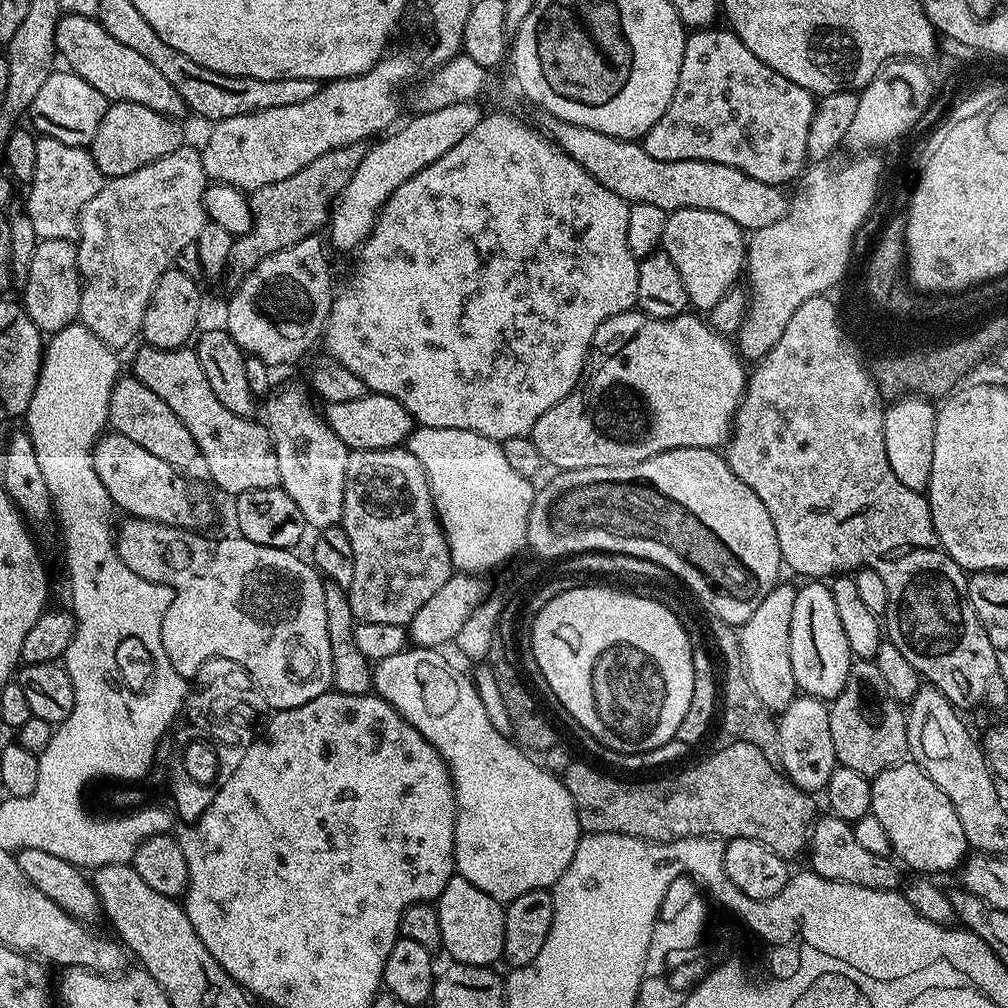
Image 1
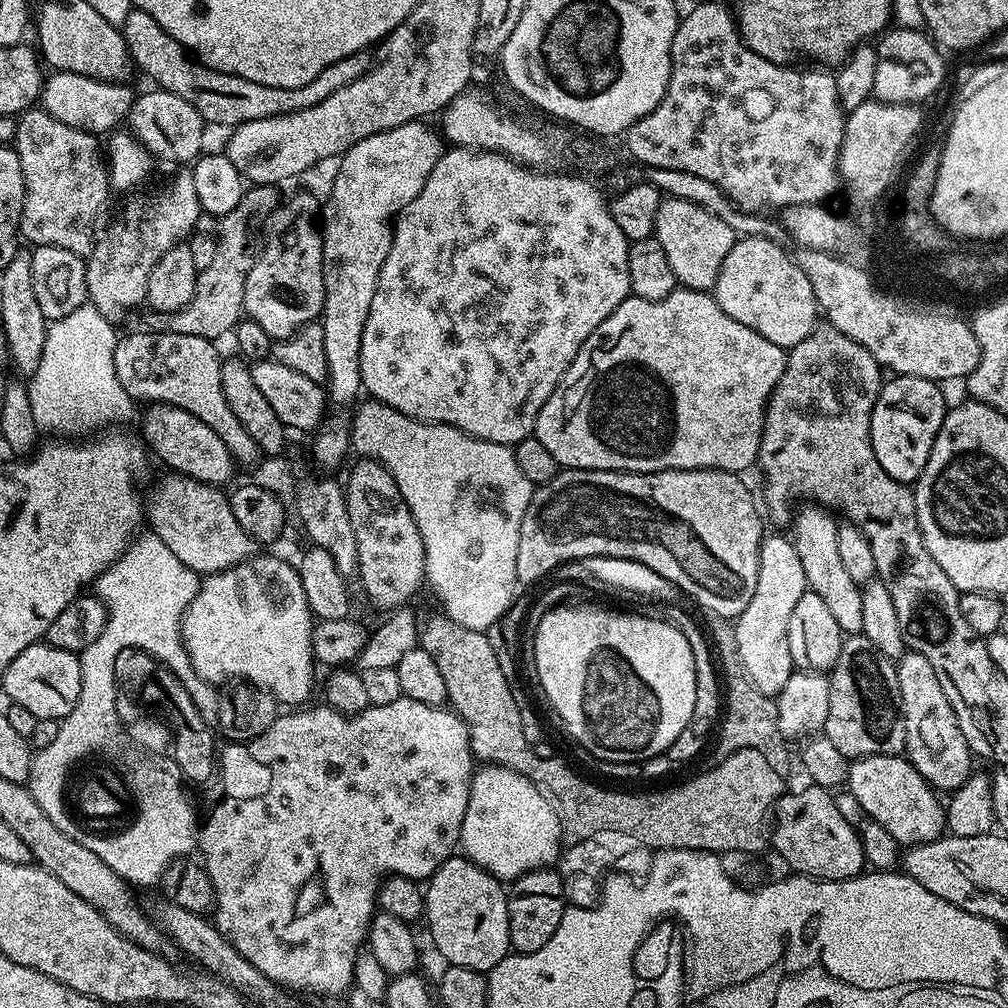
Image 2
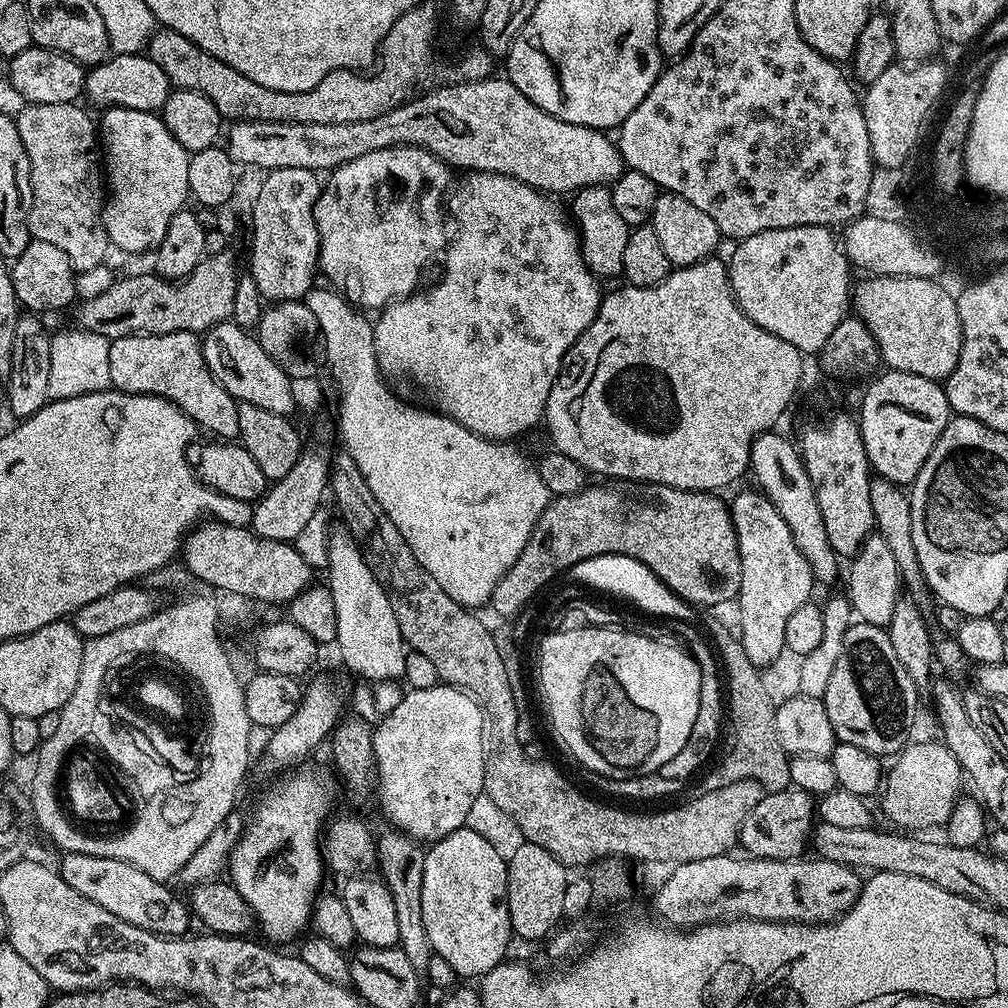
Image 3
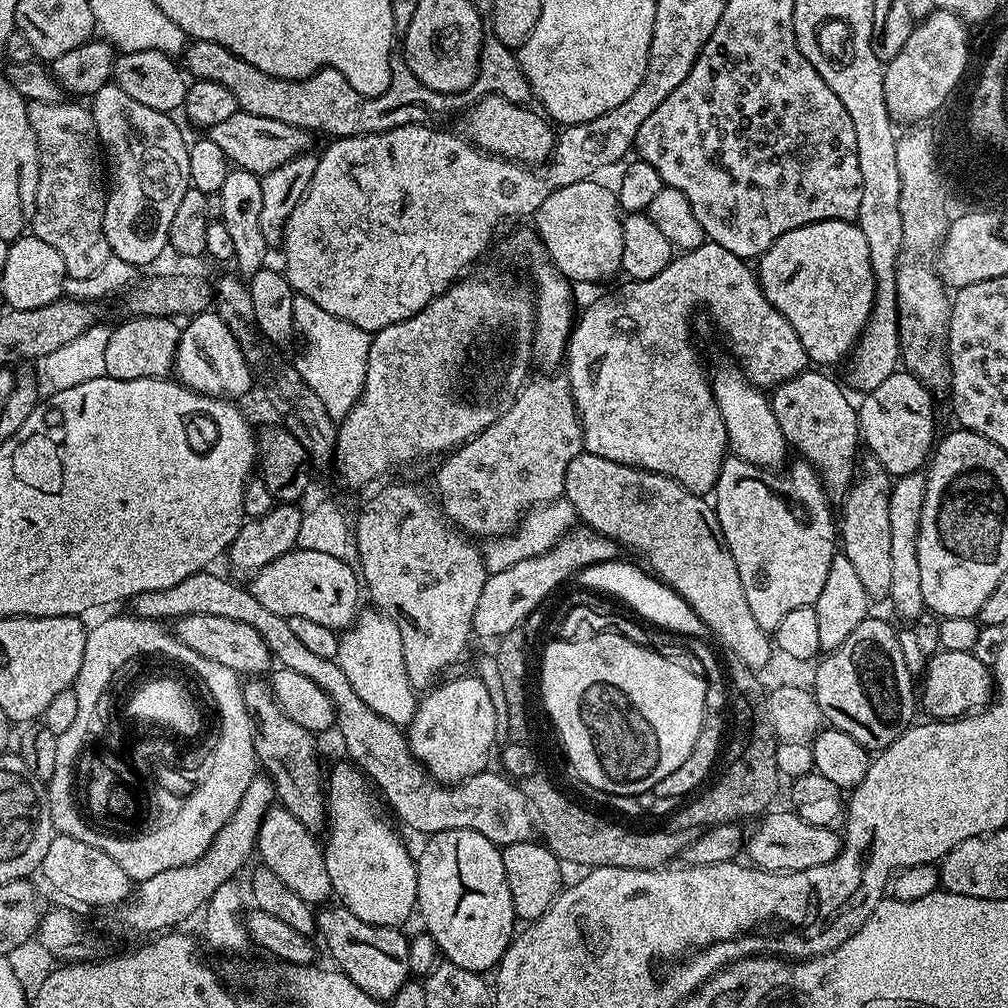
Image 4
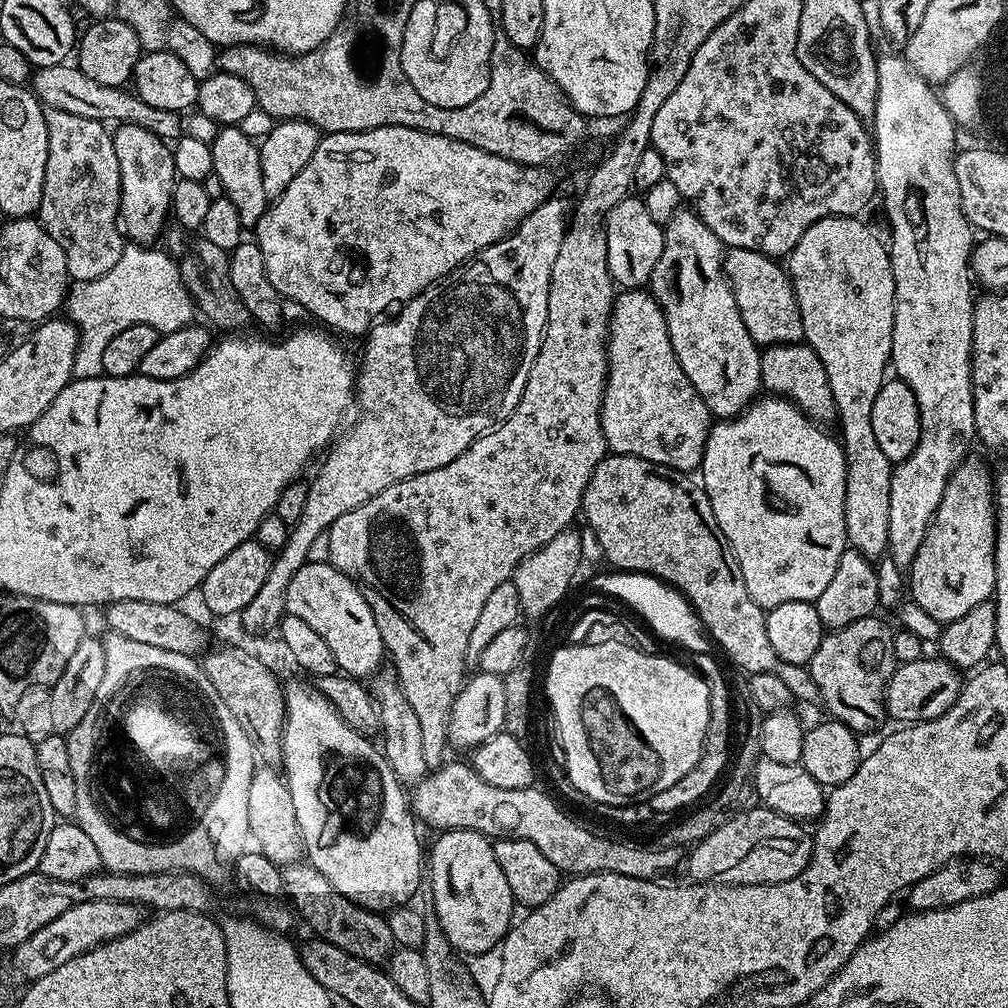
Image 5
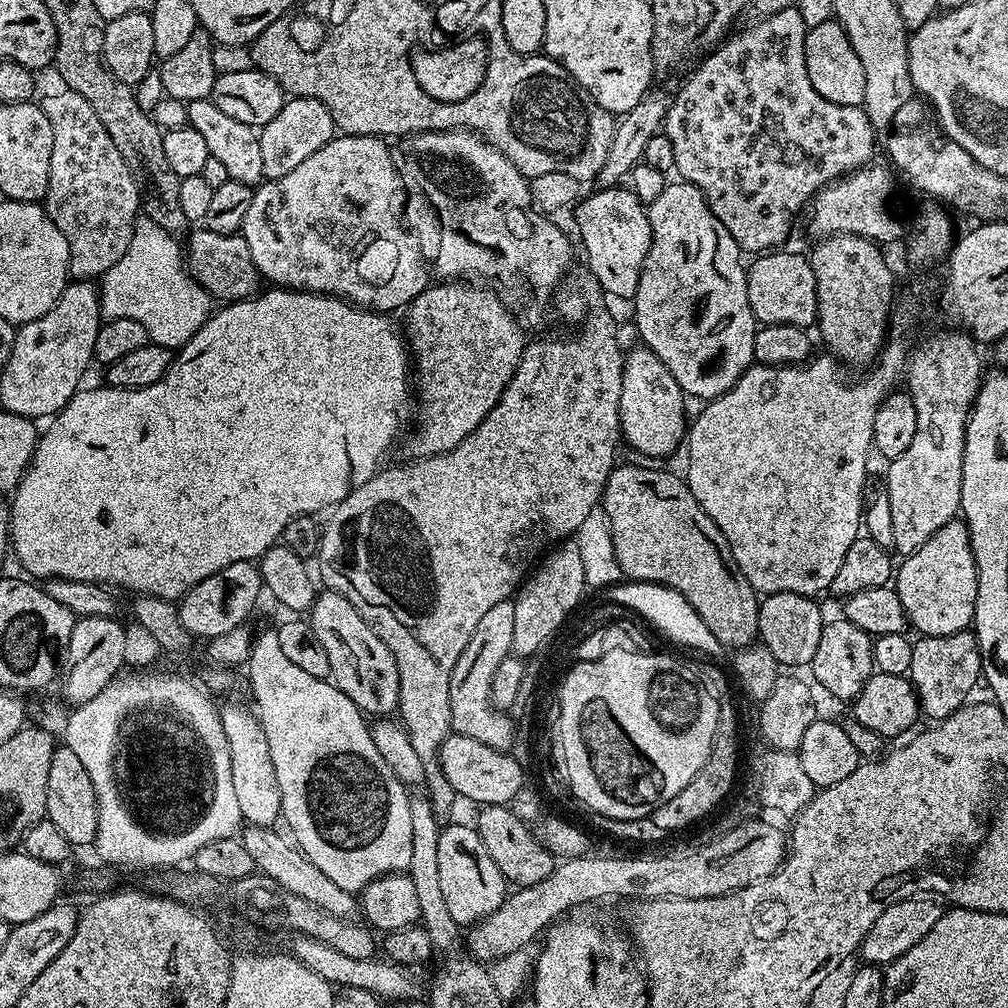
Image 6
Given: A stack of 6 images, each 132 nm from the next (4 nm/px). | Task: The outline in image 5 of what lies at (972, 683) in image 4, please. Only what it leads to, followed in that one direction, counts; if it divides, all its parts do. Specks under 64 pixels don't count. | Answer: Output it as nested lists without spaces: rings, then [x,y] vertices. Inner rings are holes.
[[[921,658],[899,665],[892,673],[888,688],[884,692],[885,713],[891,719],[893,716],[894,719],[900,720],[896,722],[901,725],[911,726],[921,724],[924,720],[938,718],[946,714],[946,710],[950,710],[950,706],[954,706],[958,698],[962,687],[961,673],[943,658],[928,659]]]

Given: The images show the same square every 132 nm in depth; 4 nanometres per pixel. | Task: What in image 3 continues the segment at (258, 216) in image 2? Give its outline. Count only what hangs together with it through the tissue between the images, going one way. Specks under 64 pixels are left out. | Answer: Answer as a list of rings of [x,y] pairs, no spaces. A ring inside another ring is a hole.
[[[231,251],[213,256],[205,255],[198,267],[183,280],[166,280],[155,274],[149,276],[128,276],[125,280],[116,280],[109,288],[101,290],[97,296],[89,300],[79,301],[80,309],[76,312],[76,320],[85,332],[93,332],[105,336],[109,342],[127,336],[157,336],[171,332],[194,332],[203,334],[216,324],[225,323],[234,310],[234,290],[238,279],[236,260]]]

